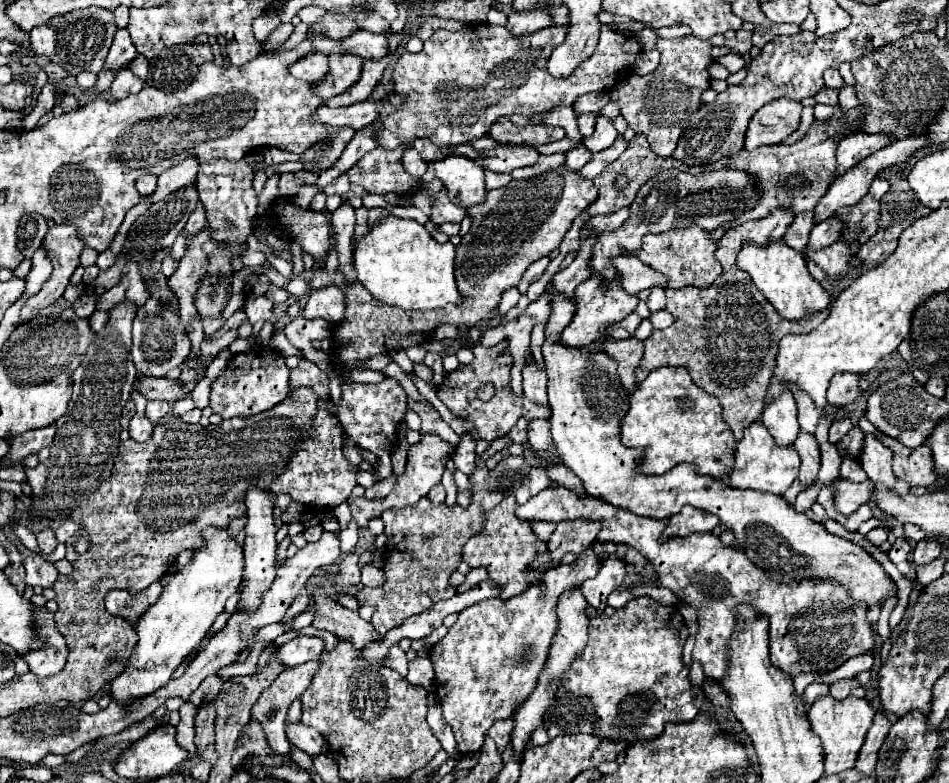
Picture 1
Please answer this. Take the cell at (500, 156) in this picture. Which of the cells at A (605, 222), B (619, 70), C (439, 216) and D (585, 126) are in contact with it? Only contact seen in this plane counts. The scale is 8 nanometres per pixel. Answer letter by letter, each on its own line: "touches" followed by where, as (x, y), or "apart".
A: apart
B: touches (456, 145)
C: apart
D: apart

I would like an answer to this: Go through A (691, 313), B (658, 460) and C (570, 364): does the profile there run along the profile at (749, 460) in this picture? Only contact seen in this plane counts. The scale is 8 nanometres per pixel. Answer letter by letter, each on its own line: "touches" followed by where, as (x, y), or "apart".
A: touches (746, 427)
B: touches (734, 460)
C: touches (752, 489)

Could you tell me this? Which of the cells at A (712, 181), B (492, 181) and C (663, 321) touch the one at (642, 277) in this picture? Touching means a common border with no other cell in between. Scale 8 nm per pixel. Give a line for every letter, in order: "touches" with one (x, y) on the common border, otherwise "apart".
A: touches (614, 257)
B: apart
C: apart

